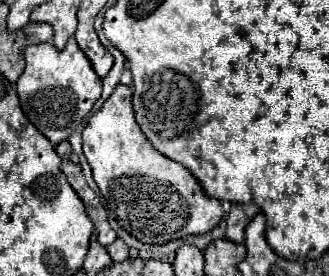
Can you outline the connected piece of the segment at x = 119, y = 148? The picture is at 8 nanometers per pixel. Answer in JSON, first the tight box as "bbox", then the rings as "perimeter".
{"bbox":[82,84,222,244],"perimeter":[[[118,84],[82,130],[84,156],[116,222],[144,244],[168,244],[188,234],[206,234],[222,220],[222,204],[208,198],[192,174],[156,152],[134,120],[132,88]]]}

